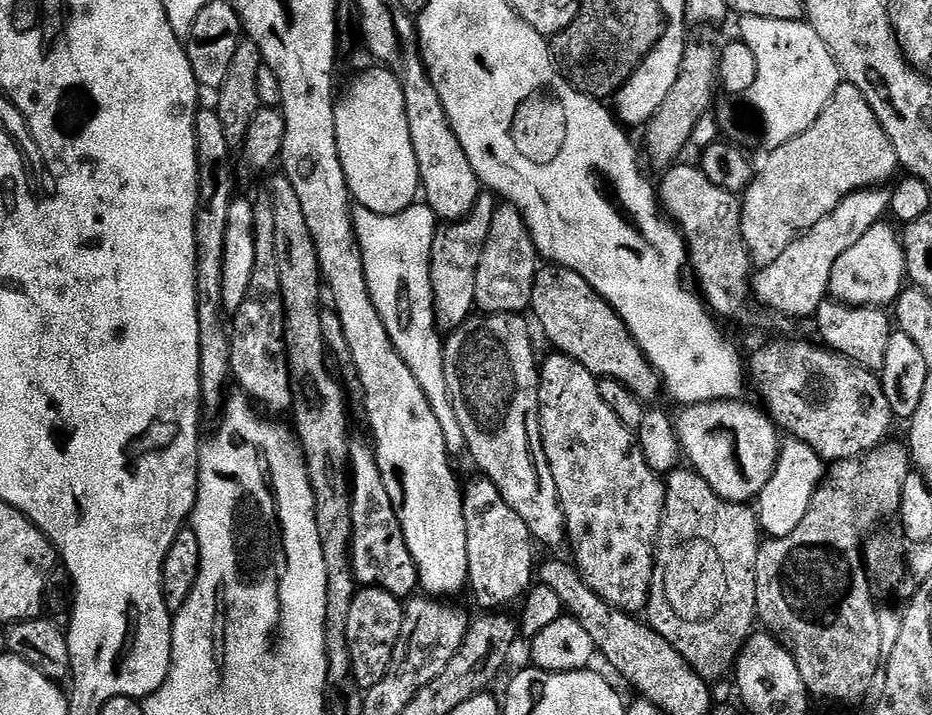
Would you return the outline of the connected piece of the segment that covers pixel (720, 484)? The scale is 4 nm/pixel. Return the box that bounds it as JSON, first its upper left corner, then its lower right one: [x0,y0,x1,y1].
[674,400,782,504]

